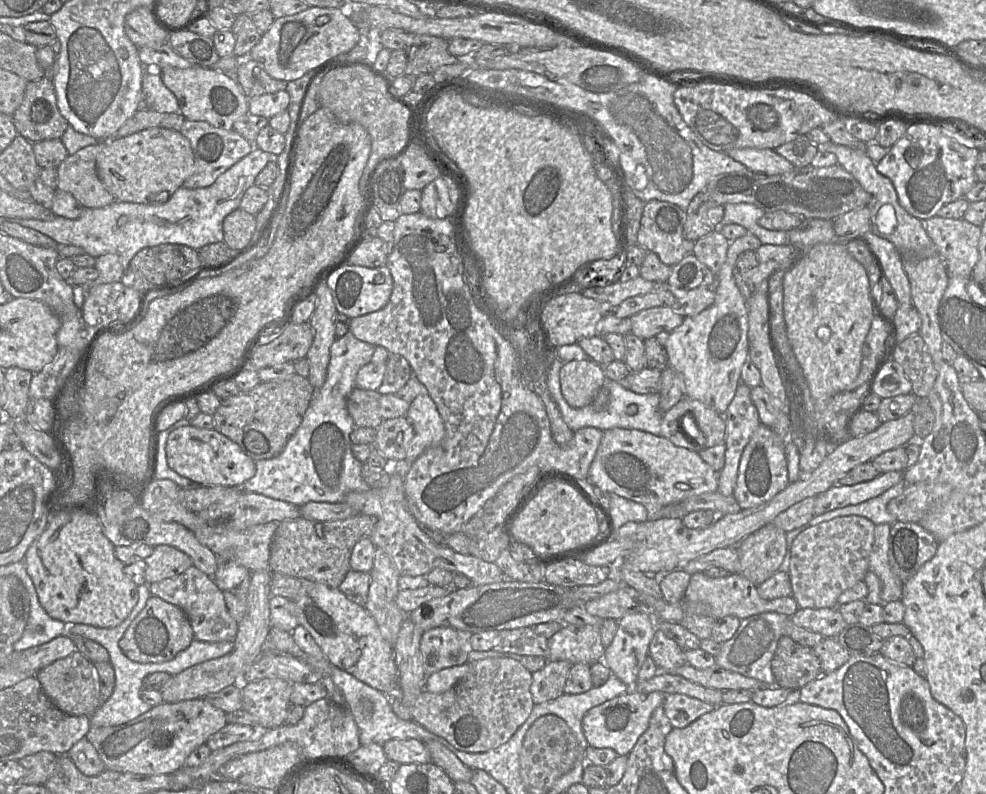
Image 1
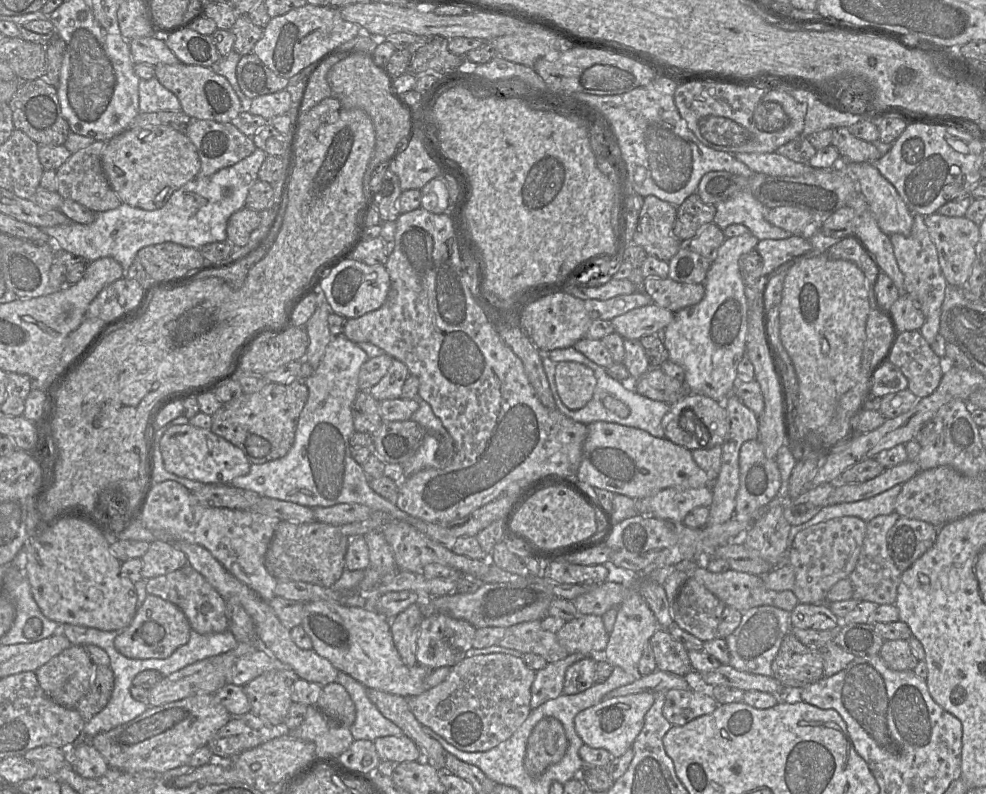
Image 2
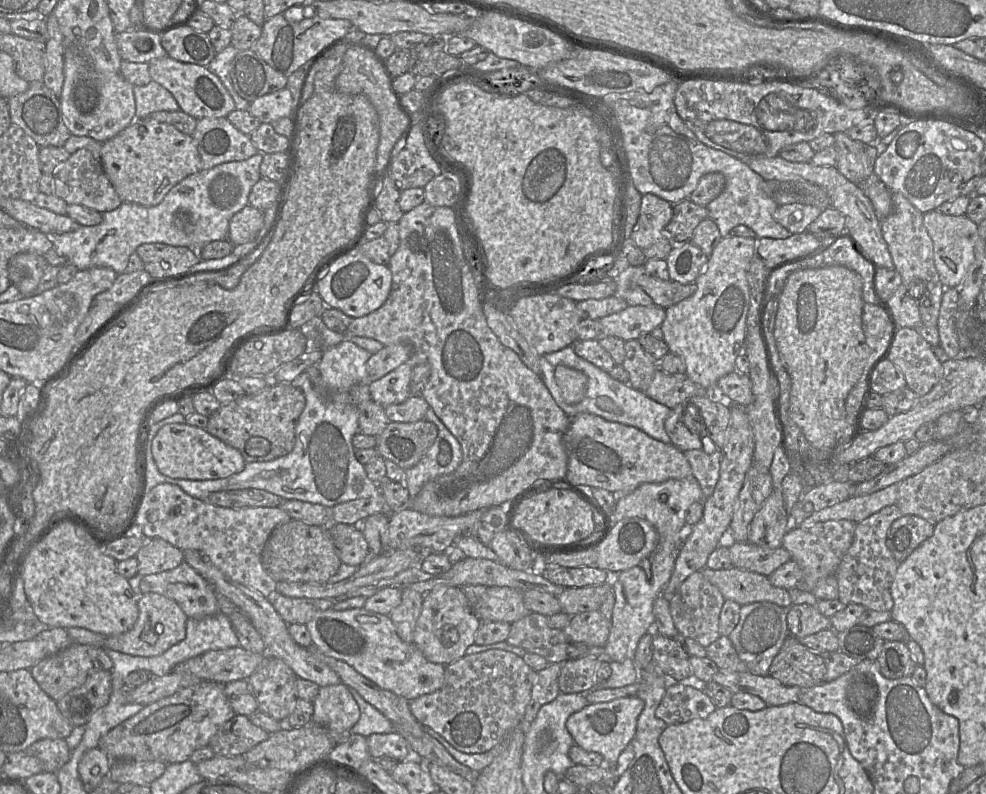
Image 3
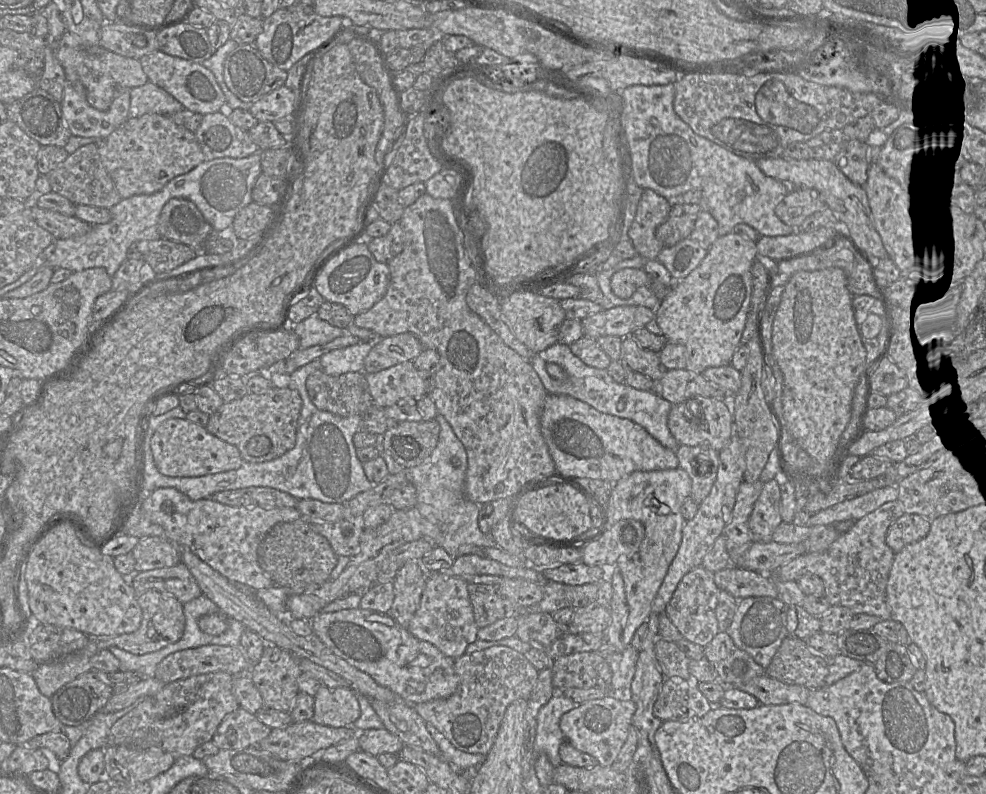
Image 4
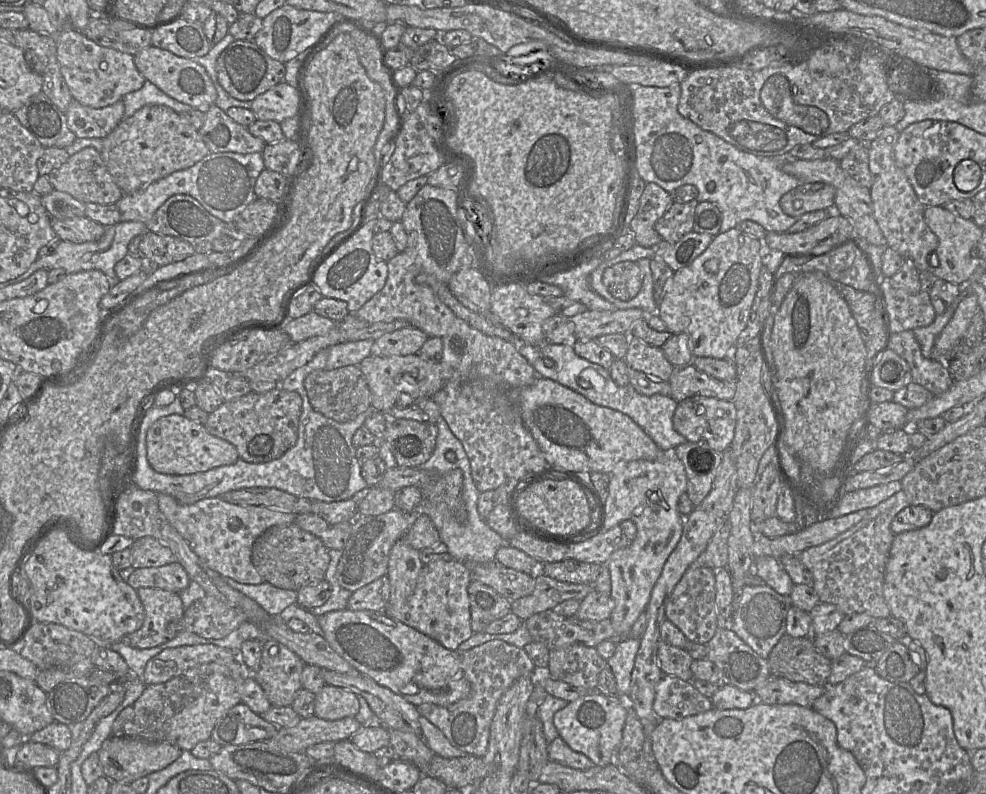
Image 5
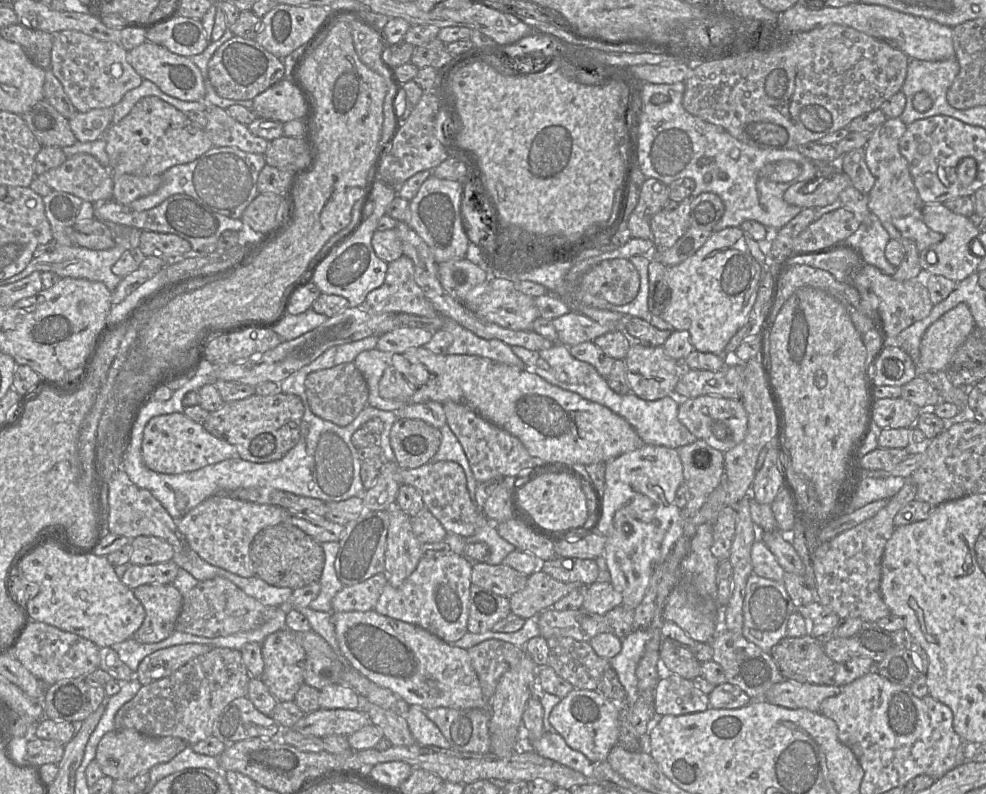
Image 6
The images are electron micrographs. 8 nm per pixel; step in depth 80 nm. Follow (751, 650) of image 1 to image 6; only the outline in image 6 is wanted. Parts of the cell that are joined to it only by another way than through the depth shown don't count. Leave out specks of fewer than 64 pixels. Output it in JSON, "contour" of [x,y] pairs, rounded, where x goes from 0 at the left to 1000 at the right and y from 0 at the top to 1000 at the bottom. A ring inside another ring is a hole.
{"contour":[[[763,722],[756,739],[753,800],[775,821],[781,822],[783,815],[798,801],[799,781],[806,768],[807,764],[804,762],[794,733]]]}

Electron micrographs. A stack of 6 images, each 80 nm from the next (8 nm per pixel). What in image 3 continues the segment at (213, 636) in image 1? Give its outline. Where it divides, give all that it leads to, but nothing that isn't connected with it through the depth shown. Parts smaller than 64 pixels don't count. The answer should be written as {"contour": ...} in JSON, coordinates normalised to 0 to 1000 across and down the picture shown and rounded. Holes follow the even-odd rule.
{"contour":[[[188,707],[174,718],[145,725],[141,738],[145,748],[159,747],[176,756],[191,778],[203,781],[223,771],[217,741]]]}

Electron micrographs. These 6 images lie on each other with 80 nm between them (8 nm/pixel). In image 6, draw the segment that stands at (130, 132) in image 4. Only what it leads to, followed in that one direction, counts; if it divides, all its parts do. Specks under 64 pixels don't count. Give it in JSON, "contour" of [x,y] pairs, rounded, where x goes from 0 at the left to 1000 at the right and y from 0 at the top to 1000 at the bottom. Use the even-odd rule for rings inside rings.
{"contour":[[[148,121],[140,126],[126,149],[119,156],[112,157],[105,176],[113,223],[114,219],[164,219],[174,209],[200,200],[216,185],[207,161],[158,121]]]}

